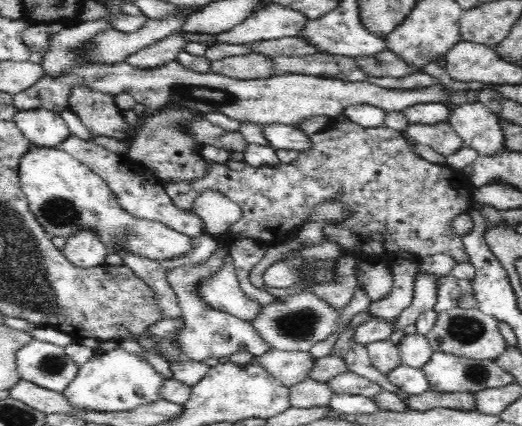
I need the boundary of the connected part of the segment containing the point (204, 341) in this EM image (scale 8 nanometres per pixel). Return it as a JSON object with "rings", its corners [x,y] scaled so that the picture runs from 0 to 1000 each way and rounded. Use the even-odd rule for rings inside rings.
{"rings":[[[421,563],[414,589],[391,617],[349,622],[349,627],[337,627],[337,631],[318,638],[320,657],[341,700],[349,735],[347,744],[352,746],[352,772],[341,782],[335,796],[341,803],[343,824],[356,831],[368,850],[393,852],[397,843],[404,840],[414,845],[427,838],[441,840],[460,819],[471,824],[483,838],[502,836],[519,822],[481,758],[466,756],[452,742],[406,723],[406,718],[391,709],[391,702],[379,695],[377,669],[391,653],[420,634],[427,624],[431,599],[437,596],[441,596],[437,570]]]}

